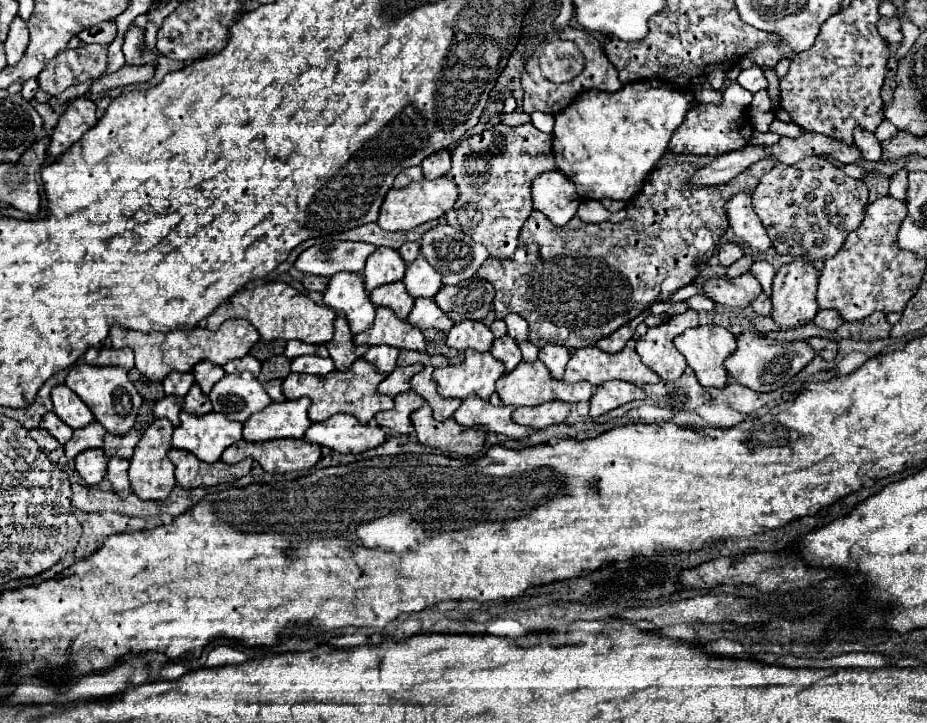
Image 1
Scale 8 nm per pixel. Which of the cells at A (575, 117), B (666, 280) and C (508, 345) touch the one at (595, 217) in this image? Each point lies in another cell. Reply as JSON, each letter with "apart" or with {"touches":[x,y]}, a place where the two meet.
{"A":{"touches":[591,199]},"B":{"touches":[620,221]},"C":"apart"}

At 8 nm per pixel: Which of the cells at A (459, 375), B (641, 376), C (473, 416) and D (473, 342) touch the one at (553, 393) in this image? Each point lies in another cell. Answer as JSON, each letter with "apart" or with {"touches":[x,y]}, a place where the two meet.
{"A":{"touches":[496,381]},"B":{"touches":[578,381]},"C":{"touches":[508,404]},"D":"apart"}

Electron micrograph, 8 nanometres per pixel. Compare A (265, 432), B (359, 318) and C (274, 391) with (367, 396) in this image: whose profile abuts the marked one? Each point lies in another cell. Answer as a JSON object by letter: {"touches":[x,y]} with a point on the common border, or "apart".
{"A":{"touches":[309,406]},"B":"apart","C":{"touches":[282,391]}}

